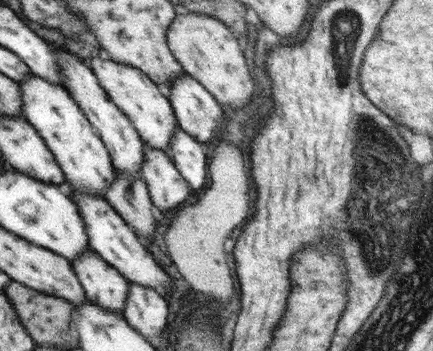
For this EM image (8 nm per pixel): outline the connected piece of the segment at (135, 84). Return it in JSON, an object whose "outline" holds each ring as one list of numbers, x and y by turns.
{"outline":[[104,55,91,59,92,71,98,78,99,84,108,92,110,99,125,113,125,116,137,129,141,140,151,148,165,151,169,154,169,143,178,126,172,104,157,89,155,84,142,70,121,64]]}

